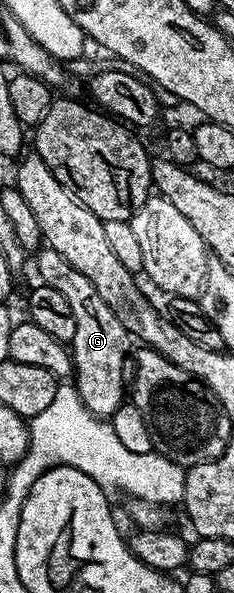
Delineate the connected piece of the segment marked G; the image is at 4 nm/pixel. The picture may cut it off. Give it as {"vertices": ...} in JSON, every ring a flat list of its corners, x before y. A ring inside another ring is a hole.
{"vertices":[[44,246,35,253,36,272,39,283,58,290,58,294,66,297,66,302,74,309,74,338,70,345,72,353,72,366,74,369,74,387,80,395,82,403,94,416,104,418,109,415,108,388,125,387,124,359,129,359,128,340,130,333,128,327,120,321,117,309,106,306,102,302,102,294,90,286,90,278,78,274,58,250]]}

